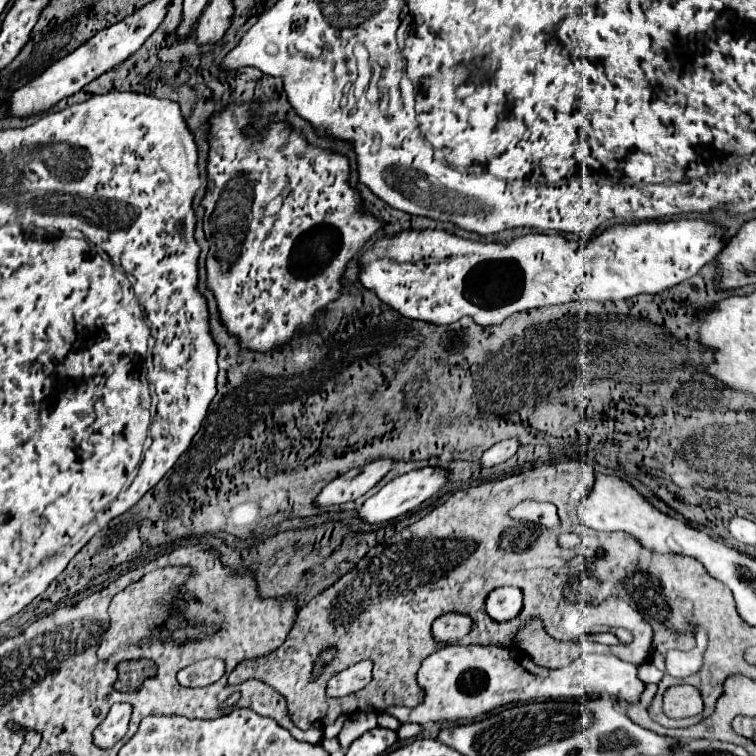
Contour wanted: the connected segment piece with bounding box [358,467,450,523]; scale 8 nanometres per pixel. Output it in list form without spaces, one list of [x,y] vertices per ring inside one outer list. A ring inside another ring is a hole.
[[[424,467],[424,469],[414,469],[406,475],[396,477],[394,481],[386,483],[376,495],[372,495],[370,499],[364,501],[364,505],[358,509],[360,517],[366,523],[382,523],[382,521],[390,521],[396,519],[400,515],[406,515],[414,509],[418,509],[424,501],[428,501],[430,497],[434,497],[446,483],[448,483],[450,471],[442,469],[442,467]]]

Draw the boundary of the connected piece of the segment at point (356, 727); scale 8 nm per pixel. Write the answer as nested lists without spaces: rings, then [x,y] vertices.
[[[352,713],[350,719],[344,723],[342,731],[338,733],[338,743],[342,747],[342,751],[346,751],[354,739],[358,739],[360,735],[364,735],[366,731],[374,729],[378,723],[376,723],[378,715],[376,713]]]

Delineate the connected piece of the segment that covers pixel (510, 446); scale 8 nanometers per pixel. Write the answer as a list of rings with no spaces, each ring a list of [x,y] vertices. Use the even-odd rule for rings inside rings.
[[[508,439],[508,441],[496,443],[483,453],[482,467],[490,468],[505,462],[517,452],[517,449],[518,441],[516,439]]]

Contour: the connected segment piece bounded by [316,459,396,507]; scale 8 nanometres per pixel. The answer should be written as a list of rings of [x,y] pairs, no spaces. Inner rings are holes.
[[[376,459],[364,467],[352,469],[334,481],[330,481],[316,499],[316,505],[340,505],[348,501],[356,501],[368,489],[372,489],[392,467],[394,459]]]

